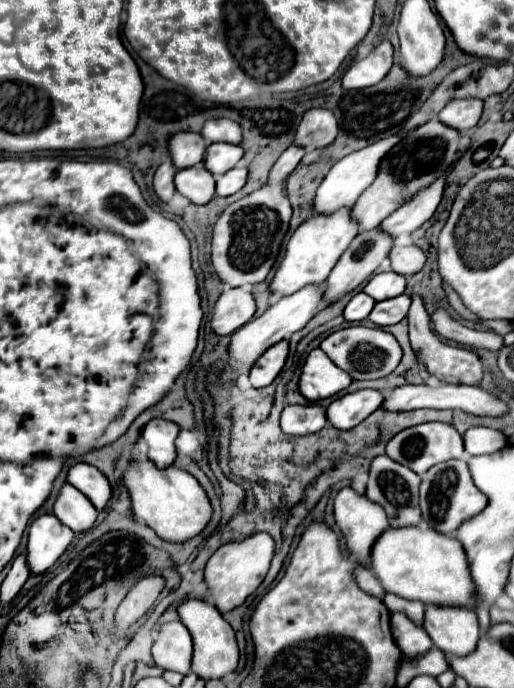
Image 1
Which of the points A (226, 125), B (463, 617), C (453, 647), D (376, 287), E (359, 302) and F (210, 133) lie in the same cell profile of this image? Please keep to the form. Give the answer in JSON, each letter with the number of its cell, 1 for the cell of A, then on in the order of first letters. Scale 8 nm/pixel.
{"A":1,"B":2,"C":2,"D":3,"E":4,"F":1}

